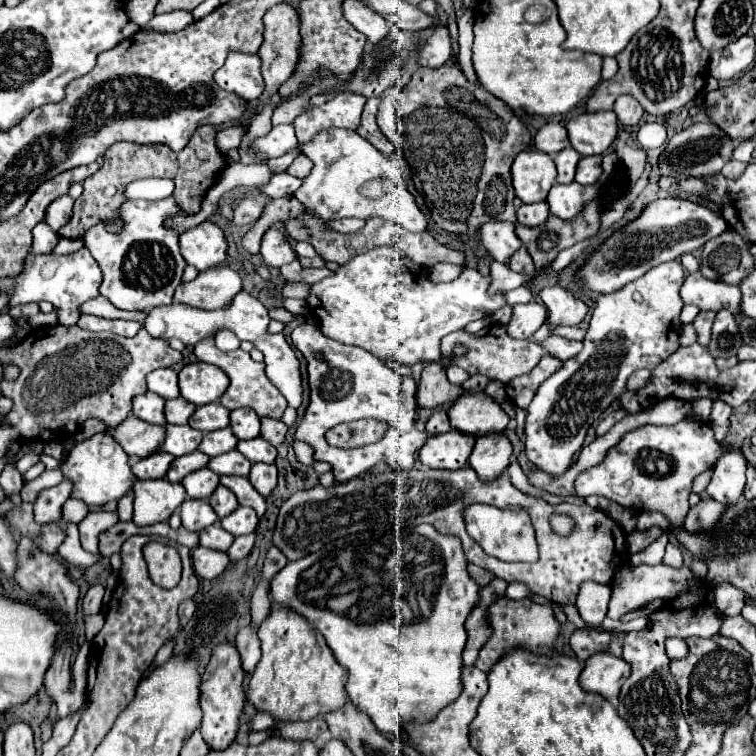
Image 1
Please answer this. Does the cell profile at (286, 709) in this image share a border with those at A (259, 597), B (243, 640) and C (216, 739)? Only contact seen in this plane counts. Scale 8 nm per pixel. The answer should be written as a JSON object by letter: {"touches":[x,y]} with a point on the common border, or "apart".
{"A":{"touches":[266,617]},"B":{"touches":[260,650]},"C":{"touches":[245,689]}}

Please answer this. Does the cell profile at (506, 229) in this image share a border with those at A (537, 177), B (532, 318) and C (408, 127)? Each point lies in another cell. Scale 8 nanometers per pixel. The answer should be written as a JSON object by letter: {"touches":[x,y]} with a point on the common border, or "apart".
{"A":"apart","B":"apart","C":{"touches":[494,222]}}

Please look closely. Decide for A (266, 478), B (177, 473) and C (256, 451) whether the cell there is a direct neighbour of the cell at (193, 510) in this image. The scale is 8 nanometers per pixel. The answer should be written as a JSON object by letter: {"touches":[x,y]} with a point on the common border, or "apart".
{"A":"apart","B":"apart","C":"apart"}

